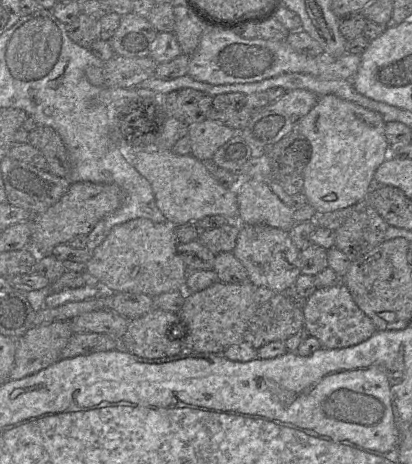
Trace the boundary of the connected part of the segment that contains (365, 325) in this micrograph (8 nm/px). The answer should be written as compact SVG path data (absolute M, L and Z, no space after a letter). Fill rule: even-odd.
M338 281L336 284L317 289L304 300L304 330L308 336L319 340L321 348L338 349L359 344L370 338L376 328L371 319L355 303L348 288Z

